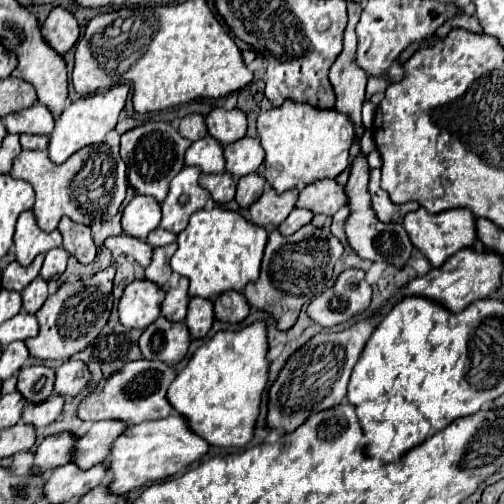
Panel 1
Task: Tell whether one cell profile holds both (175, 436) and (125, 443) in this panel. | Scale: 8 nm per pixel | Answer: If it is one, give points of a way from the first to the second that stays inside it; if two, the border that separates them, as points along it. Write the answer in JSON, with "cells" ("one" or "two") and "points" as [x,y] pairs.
{"cells":"one","points":[[150,443]]}

